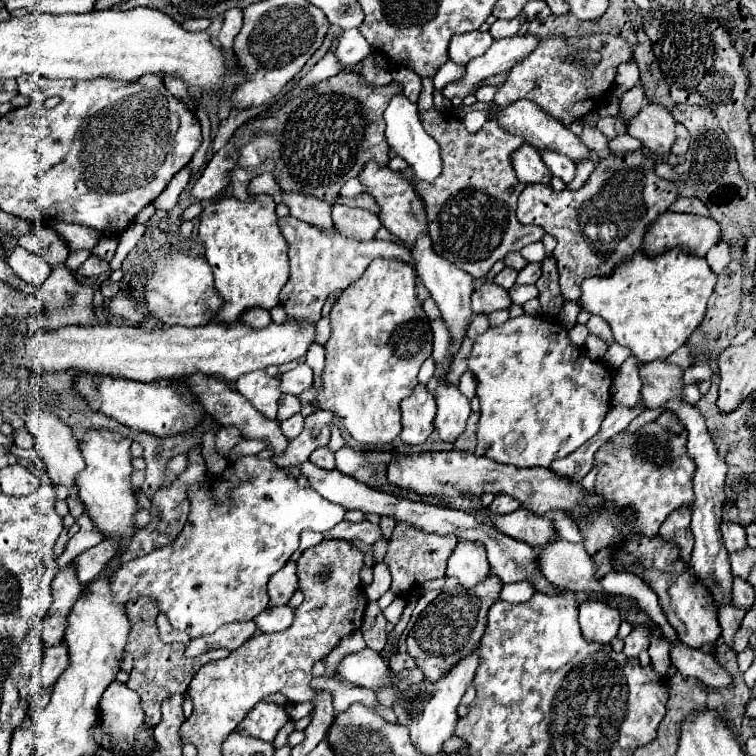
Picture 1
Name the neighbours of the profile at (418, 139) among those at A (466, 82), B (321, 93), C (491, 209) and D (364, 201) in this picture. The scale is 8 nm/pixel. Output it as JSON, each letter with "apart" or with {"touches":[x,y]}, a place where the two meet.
{"A":"apart","B":{"touches":[383,113]},"C":{"touches":[438,149]},"D":"apart"}

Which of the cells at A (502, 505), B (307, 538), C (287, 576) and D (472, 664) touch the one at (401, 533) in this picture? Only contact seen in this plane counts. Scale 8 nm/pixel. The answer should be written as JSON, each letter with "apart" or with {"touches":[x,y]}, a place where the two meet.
{"A":"apart","B":"apart","C":"apart","D":"apart"}

